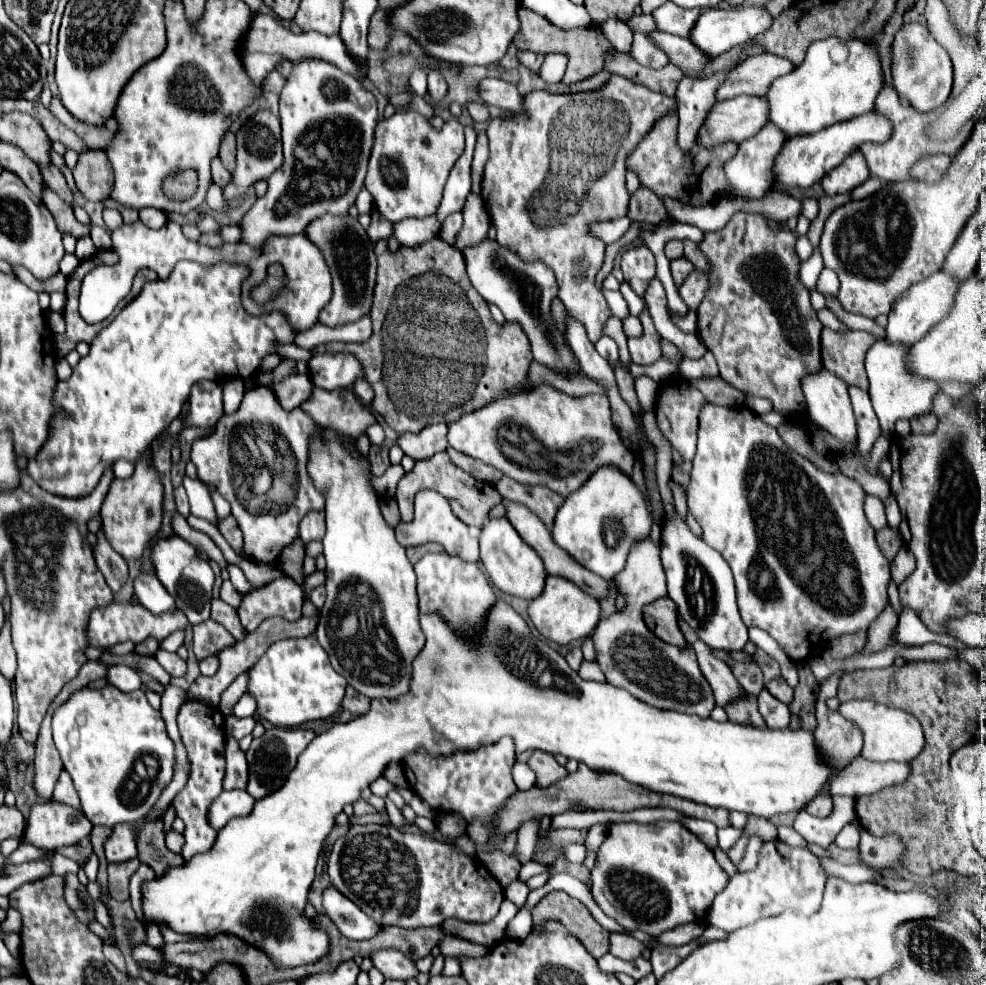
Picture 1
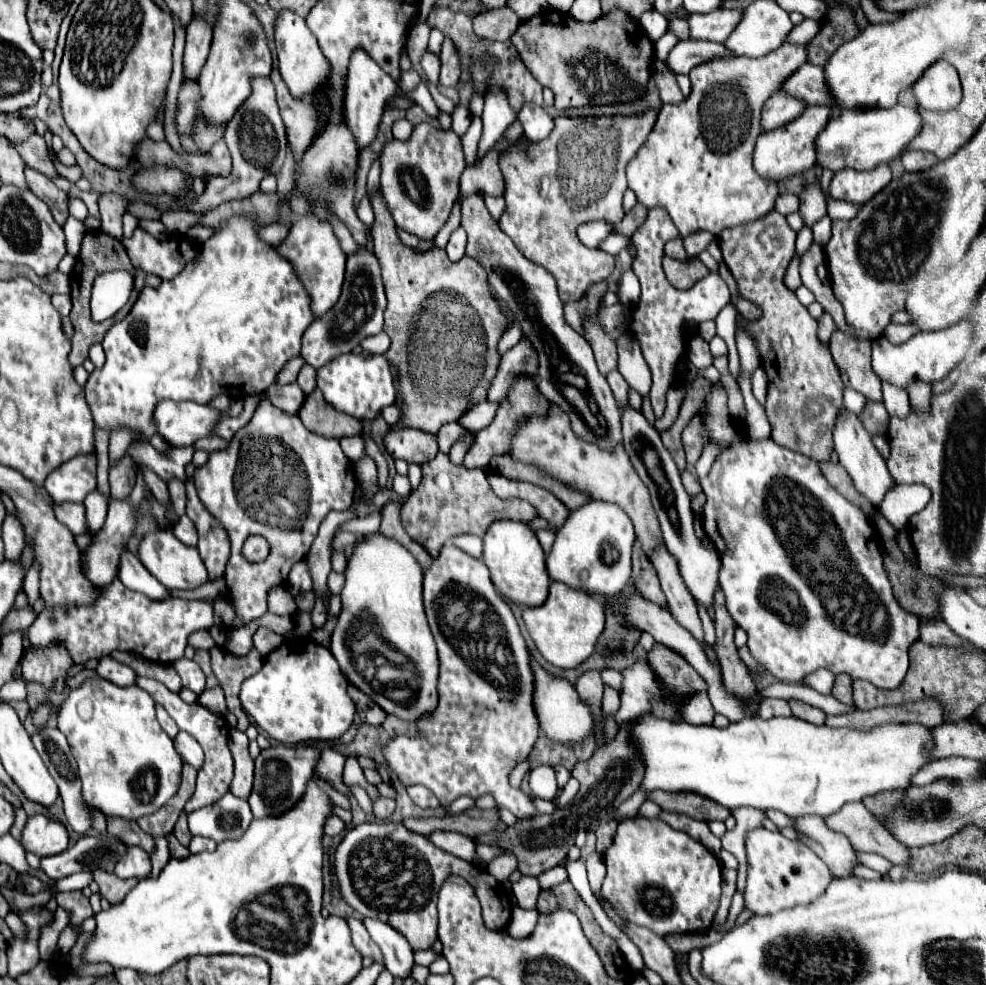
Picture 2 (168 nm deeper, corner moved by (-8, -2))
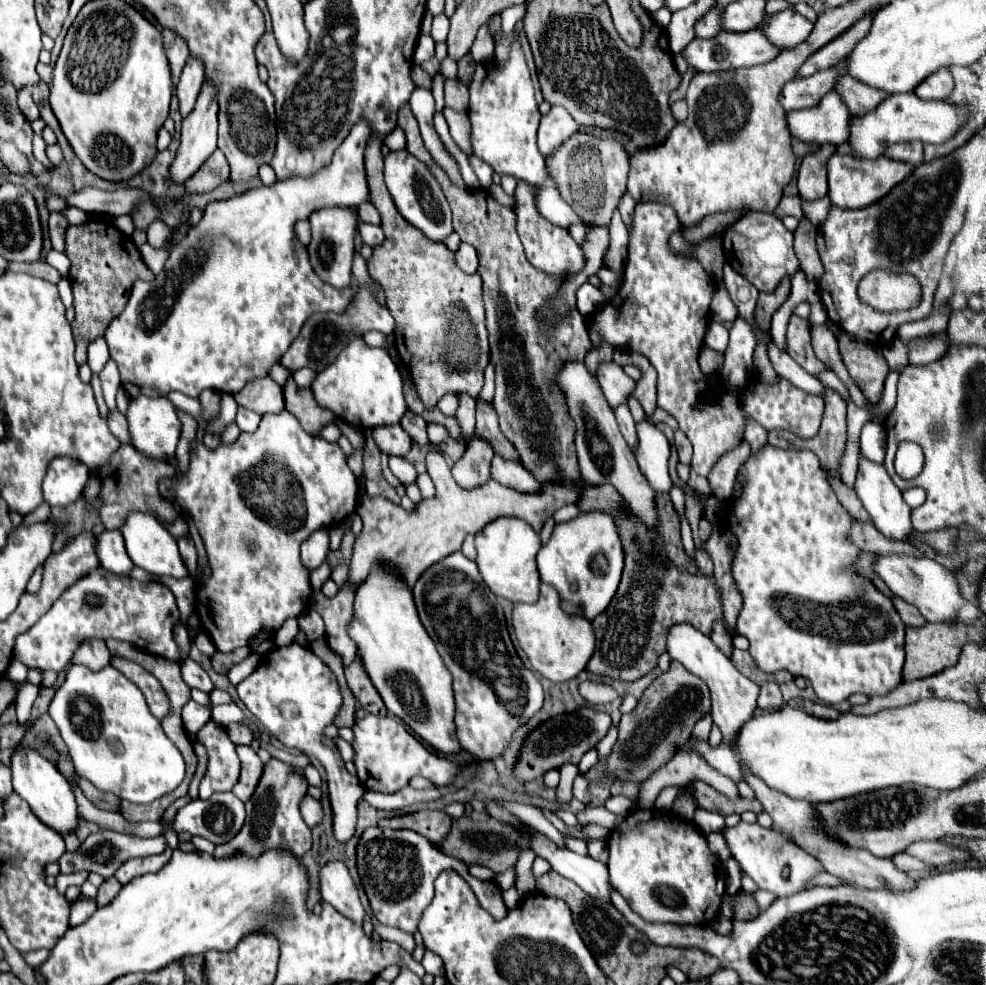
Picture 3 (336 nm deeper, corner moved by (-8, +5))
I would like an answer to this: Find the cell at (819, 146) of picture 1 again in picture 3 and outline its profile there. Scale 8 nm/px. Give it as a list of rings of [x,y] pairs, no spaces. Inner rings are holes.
[[[915,93],[891,95],[877,109],[865,115],[853,115],[849,119],[849,145],[853,157],[857,159],[877,159],[885,153],[889,145],[901,141],[923,141],[923,143],[943,143],[947,141],[967,117],[965,107],[955,107],[947,101],[921,101]]]

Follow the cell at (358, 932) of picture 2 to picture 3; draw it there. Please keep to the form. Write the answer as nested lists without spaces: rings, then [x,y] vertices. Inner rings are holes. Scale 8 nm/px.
[[[331,861],[321,869],[321,895],[323,901],[331,903],[341,915],[357,925],[363,923],[365,911],[343,861]]]

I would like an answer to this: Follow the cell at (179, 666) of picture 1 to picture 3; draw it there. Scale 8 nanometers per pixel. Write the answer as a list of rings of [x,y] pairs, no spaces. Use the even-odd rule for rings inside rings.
[[[191,657],[181,661],[181,677],[189,687],[201,689],[205,693],[209,693],[213,689],[213,683],[211,683],[209,675],[205,673],[205,669],[197,661],[193,661]]]

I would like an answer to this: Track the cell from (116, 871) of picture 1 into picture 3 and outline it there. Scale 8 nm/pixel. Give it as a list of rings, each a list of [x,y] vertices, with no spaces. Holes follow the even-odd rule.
[[[109,877],[101,887],[99,887],[99,893],[97,893],[97,905],[107,905],[111,903],[111,899],[115,899],[115,895],[119,893],[121,889],[121,883],[115,879],[115,877]]]

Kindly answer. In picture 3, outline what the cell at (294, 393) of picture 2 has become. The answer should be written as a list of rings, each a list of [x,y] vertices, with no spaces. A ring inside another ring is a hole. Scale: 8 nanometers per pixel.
[[[271,377],[263,379],[253,379],[239,391],[239,395],[233,395],[235,401],[259,415],[265,413],[279,413],[285,409],[285,399],[283,399],[283,387],[277,385]]]

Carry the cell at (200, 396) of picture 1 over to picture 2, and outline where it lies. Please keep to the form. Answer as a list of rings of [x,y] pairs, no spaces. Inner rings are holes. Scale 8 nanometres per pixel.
[[[161,400],[153,412],[157,434],[173,448],[191,446],[193,442],[211,436],[221,412],[197,402]]]

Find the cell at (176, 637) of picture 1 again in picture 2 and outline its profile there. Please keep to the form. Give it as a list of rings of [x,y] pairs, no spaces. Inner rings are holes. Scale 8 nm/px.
[[[199,630],[194,632],[188,639],[188,645],[195,649],[210,650],[216,645],[208,630]]]

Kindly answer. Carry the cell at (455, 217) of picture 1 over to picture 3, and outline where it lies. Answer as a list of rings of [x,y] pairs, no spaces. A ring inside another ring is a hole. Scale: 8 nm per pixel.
[[[461,241],[459,243],[459,249],[453,255],[455,255],[457,267],[461,267],[465,273],[475,273],[477,271],[477,265],[479,265],[477,253],[475,253],[475,249],[469,243]]]

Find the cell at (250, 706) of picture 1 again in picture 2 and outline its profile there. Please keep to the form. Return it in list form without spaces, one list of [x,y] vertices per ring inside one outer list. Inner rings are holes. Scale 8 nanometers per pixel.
[[[213,648],[211,650],[211,666],[213,666],[213,672],[215,672],[215,676],[225,692],[227,710],[231,714],[235,714],[235,718],[237,718],[235,728],[245,732],[249,726],[249,720],[241,708],[239,690],[241,690],[243,680],[247,680],[249,676],[253,676],[261,670],[263,660],[261,660],[259,652],[253,648],[245,658],[237,658],[229,652],[223,652],[221,648]]]

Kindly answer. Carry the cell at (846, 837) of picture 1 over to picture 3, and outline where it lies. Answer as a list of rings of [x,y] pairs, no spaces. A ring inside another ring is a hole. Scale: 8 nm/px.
[[[907,853],[893,855],[891,861],[893,861],[893,865],[895,865],[899,871],[905,871],[905,873],[907,873],[907,871],[929,871],[927,865],[923,865],[919,859],[915,859],[915,857],[907,855]]]

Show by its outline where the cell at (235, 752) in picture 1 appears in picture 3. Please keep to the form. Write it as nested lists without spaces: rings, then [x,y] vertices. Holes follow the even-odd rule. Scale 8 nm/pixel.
[[[239,745],[237,755],[241,759],[241,775],[239,775],[239,781],[233,787],[233,793],[241,801],[249,801],[249,797],[251,797],[251,793],[253,793],[257,781],[259,781],[259,775],[263,771],[263,763],[249,745]]]

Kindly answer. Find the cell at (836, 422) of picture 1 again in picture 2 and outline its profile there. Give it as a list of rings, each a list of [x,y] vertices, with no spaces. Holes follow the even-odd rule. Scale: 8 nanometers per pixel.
[[[843,410],[839,414],[833,438],[835,438],[835,452],[839,454],[839,462],[847,470],[847,474],[851,476],[855,490],[861,496],[865,496],[875,508],[879,508],[881,502],[883,502],[883,498],[885,498],[885,494],[895,486],[895,480],[891,478],[891,474],[889,474],[887,466],[885,466],[885,460],[875,450],[875,446],[871,442],[871,436],[863,428],[859,416],[853,414],[853,412],[849,412],[849,410]]]

